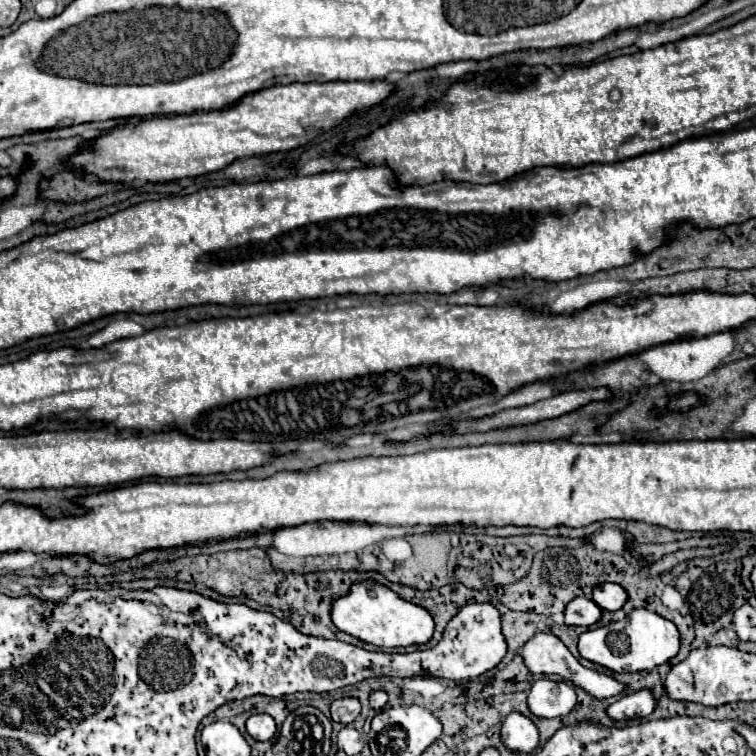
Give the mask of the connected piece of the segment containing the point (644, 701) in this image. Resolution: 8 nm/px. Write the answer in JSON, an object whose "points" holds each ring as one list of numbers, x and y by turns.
{"points":[[637,690,633,694,625,694,621,696,615,704,611,704,607,708,607,714,613,720,625,722,629,718,645,718,649,716,653,710,657,708,657,700,653,696,651,690]]}

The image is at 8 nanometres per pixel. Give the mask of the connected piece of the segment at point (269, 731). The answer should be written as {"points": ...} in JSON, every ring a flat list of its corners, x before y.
{"points":[[253,714,247,718,247,732,255,740,271,740,277,732,275,720,269,714]]}

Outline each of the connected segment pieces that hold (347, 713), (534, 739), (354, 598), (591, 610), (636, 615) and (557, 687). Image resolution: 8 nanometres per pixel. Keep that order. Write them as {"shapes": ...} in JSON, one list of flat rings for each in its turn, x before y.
{"shapes":[[[337,698,331,704,331,720,333,722,341,722,341,724,351,724,361,712,361,704,357,698]],[[511,712,501,724,501,740,515,752,533,752,539,744,537,726,521,712]],[[377,580,353,582,345,596,333,598,331,620,341,632,385,648,407,648,411,644,425,644,433,636,435,628,431,614,423,606,403,600,397,592]],[[573,598,565,606,567,626,593,626,601,618,601,608,589,598]],[[635,608,623,620,587,630,579,636,579,654,585,660,601,664,611,672,653,670,655,666,669,662,677,652,679,652,677,626,671,620,665,620,663,616,649,612,645,608]],[[549,678,537,680,529,690,529,710,539,718,557,718,569,714,577,704,575,688,567,682]]]}

